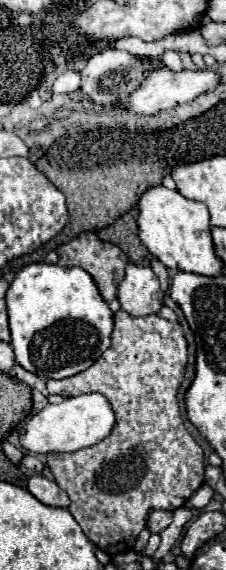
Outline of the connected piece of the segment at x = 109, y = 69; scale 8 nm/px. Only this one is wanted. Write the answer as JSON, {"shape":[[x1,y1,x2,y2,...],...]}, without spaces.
{"shape":[[106,48,104,52,94,54,86,66,82,68,82,86,80,90,90,96,90,100,94,100,96,104,112,104,114,100,118,100,118,96,126,96,126,92,132,92,134,88,138,88,138,84,152,72,162,68,160,62,140,62,138,58,130,56,128,52,120,52,116,48]]}

